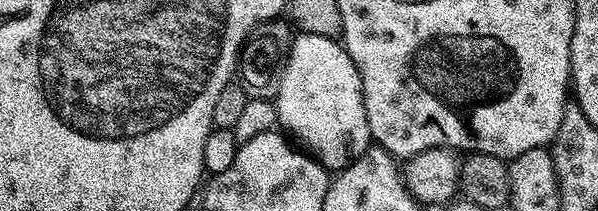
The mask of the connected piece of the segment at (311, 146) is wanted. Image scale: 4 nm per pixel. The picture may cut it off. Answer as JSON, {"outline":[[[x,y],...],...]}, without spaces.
{"outline":[[[300,32],[292,41],[292,53],[288,59],[286,70],[282,74],[282,86],[278,90],[278,94],[274,97],[274,103],[276,106],[276,118],[279,127],[283,129],[289,137],[295,138],[295,136],[297,136],[297,138],[301,140],[299,143],[307,149],[312,159],[316,160],[324,168],[329,170],[348,168],[359,158],[359,156],[361,156],[361,154],[368,151],[370,147],[372,135],[370,134],[370,126],[366,120],[366,106],[364,105],[364,95],[362,94],[360,75],[354,66],[354,62],[350,58],[350,54],[344,49],[343,43],[341,43],[339,39],[331,40],[330,38],[322,38],[322,34],[306,34],[305,32]]]}

